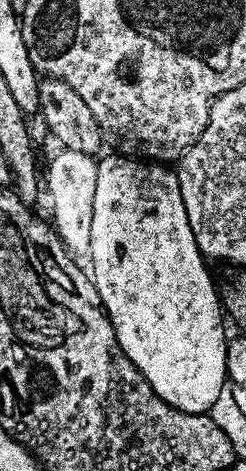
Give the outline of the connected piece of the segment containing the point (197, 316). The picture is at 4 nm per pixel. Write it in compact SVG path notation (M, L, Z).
M115 152L109 153L109 155L109 158L101 157L96 164L98 180L94 188L94 216L90 224L90 248L87 253L87 257L92 258L92 266L90 265L92 283L96 285L100 303L103 304L104 311L107 312L108 319L112 322L120 351L140 369L142 376L148 381L148 389L154 391L166 404L170 404L175 410L180 410L184 414L209 413L214 400L218 400L218 392L222 392L222 388L226 385L228 376L226 356L228 355L229 339L224 338L226 318L222 313L222 298L218 293L218 286L212 283L212 274L208 271L209 263L201 254L198 244L194 240L194 232L190 228L190 220L186 216L186 204L182 204L182 192L176 170L151 160L129 158Z

